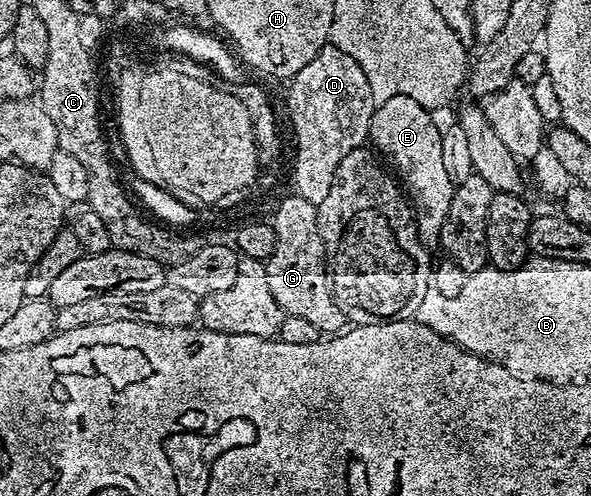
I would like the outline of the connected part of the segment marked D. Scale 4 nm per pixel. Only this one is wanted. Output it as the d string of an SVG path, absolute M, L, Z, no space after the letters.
M334 46L322 48L317 54L317 58L313 58L313 62L309 62L296 76L291 77L289 87L291 89L287 92L287 112L291 115L291 128L295 131L295 165L291 168L291 180L295 183L293 192L294 195L305 198L305 202L313 202L318 205L325 202L325 197L329 195L329 186L333 186L333 178L337 174L337 166L341 166L341 158L345 158L345 154L364 147L368 143L371 134L371 115L375 112L377 101L371 96L369 78L365 78L365 70L361 70L361 66L357 66L357 62L353 62L353 58L349 58L349 54L345 54Z

